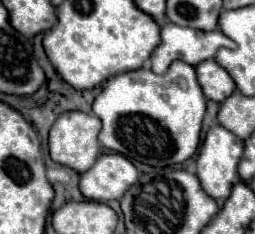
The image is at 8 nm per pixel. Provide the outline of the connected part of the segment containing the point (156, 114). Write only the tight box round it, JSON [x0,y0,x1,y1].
[92,62,206,168]

